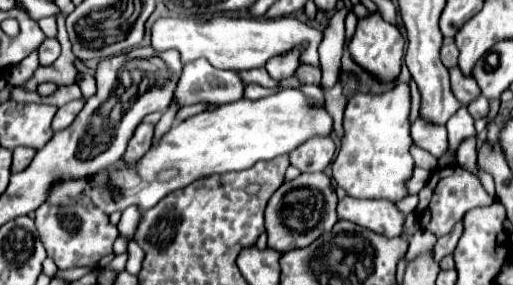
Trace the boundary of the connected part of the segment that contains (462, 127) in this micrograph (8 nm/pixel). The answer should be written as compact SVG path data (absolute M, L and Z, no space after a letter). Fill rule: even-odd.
M463 106L449 122L447 122L447 132L449 132L449 148L445 156L438 160L438 168L449 166L455 162L456 151L459 144L471 136L475 136L475 126L473 126L473 118L467 112L467 108Z

